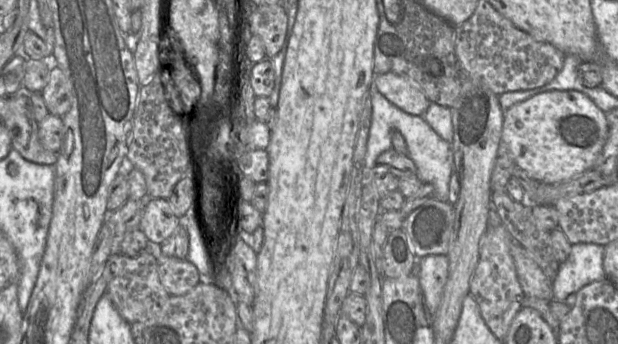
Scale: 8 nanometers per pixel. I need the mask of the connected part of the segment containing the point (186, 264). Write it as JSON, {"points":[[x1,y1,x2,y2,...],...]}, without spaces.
{"points":[[158,254,158,274,163,287,170,295,181,296,191,291,199,282,206,280,201,278,196,266,187,259,166,257]]}

